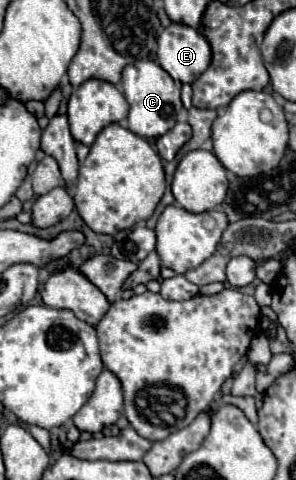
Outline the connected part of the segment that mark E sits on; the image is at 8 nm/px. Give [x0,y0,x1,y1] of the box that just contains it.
[158,23,210,83]

